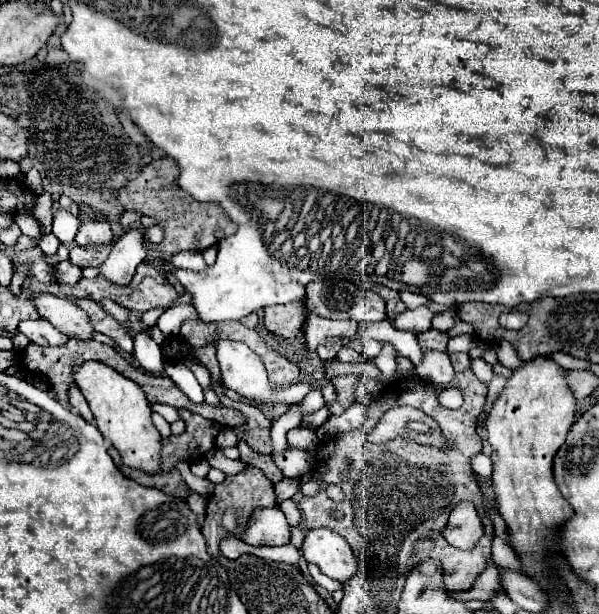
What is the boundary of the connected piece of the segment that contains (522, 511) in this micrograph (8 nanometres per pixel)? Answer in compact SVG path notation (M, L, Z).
M537 355L531 361L525 361L517 369L511 371L507 377L507 385L501 391L501 395L493 401L491 411L485 419L485 433L487 441L493 449L493 487L495 495L499 499L499 515L509 527L511 543L519 555L525 559L521 561L523 573L527 573L531 579L539 581L539 585L549 591L551 581L547 579L547 573L543 569L543 555L549 545L555 543L557 529L573 515L571 505L565 501L561 491L557 489L553 481L553 457L559 451L559 447L565 443L567 433L575 421L577 413L577 399L573 395L573 389L567 383L567 369L559 367L553 359L545 355Z

